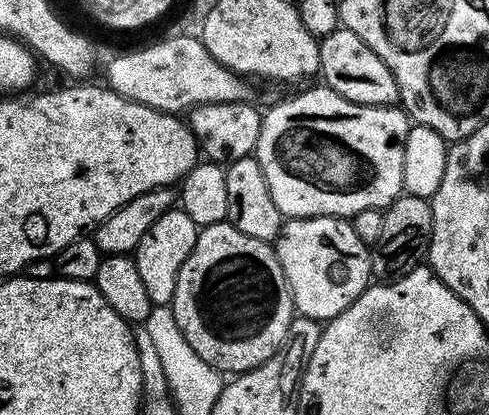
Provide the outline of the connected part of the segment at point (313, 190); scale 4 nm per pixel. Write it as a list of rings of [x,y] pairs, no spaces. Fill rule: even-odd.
[[[327,87],[308,89],[289,101],[280,101],[269,113],[265,112],[260,118],[260,134],[254,154],[256,162],[262,167],[262,175],[266,175],[266,183],[270,187],[270,196],[274,203],[278,203],[278,211],[288,219],[301,217],[343,217],[352,218],[358,211],[367,209],[387,209],[391,201],[404,193],[404,180],[402,179],[402,158],[406,155],[406,135],[410,128],[410,118],[403,108],[387,105],[386,107],[366,107],[358,103],[350,103],[350,99],[342,99],[335,91]]]

